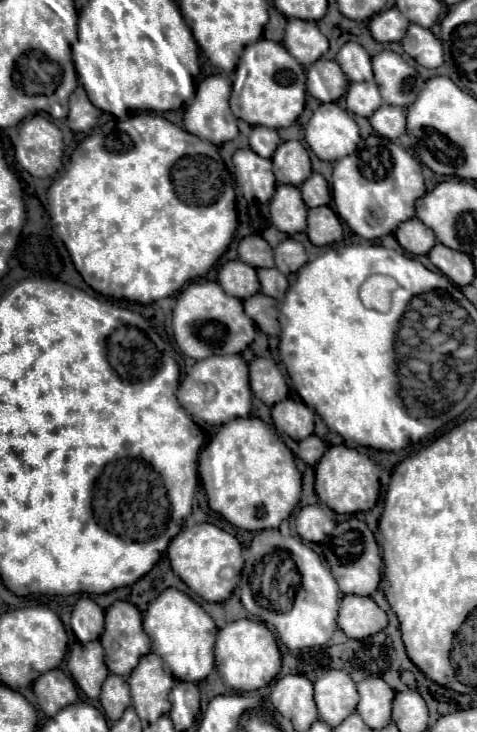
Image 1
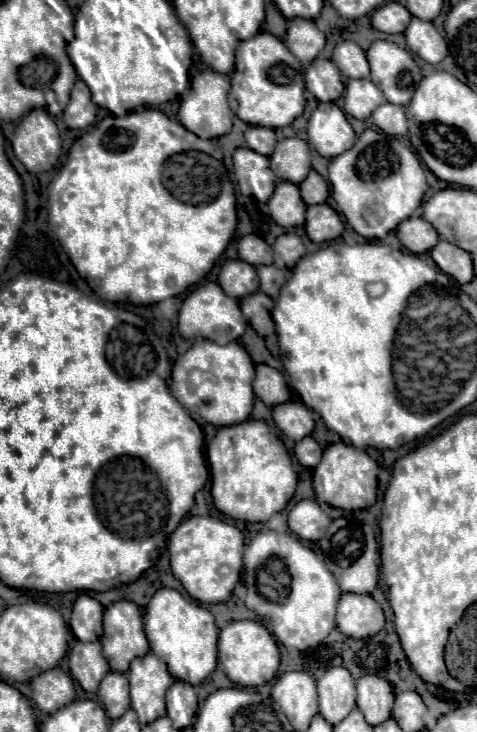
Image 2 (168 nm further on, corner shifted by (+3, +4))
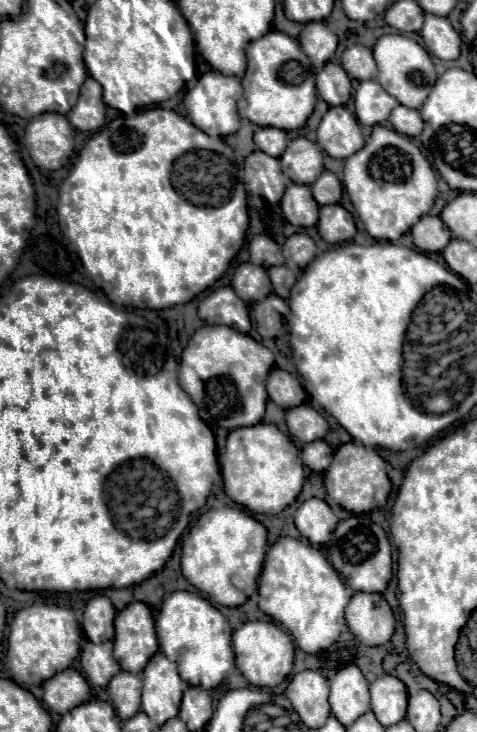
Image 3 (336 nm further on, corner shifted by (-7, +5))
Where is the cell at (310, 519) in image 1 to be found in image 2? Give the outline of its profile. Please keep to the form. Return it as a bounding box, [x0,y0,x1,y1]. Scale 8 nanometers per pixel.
[288,500,330,542]

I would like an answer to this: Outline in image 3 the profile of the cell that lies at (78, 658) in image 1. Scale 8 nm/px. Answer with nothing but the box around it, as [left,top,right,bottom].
[80,641,120,687]

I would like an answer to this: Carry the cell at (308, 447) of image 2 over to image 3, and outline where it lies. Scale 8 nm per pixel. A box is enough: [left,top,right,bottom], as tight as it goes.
[302,439,334,471]

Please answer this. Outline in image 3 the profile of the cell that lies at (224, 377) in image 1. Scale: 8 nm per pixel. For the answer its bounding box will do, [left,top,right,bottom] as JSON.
[180,325,274,427]

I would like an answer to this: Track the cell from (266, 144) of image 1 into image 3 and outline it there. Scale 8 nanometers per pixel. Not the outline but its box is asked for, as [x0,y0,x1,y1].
[254,127,288,157]

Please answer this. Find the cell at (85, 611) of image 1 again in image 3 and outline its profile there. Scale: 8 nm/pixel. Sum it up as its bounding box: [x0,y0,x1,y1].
[82,595,116,643]

